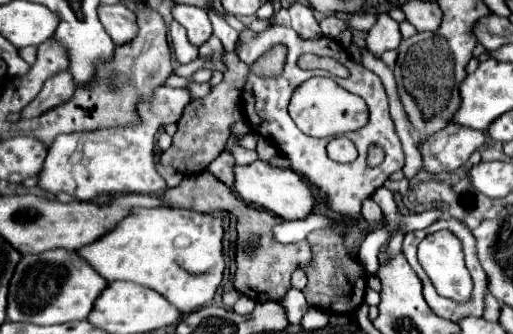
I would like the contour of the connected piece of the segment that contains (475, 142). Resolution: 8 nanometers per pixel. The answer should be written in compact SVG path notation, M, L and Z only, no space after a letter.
M446 126L418 144L424 170L430 174L454 172L464 166L474 150L486 142L486 134L464 126Z

